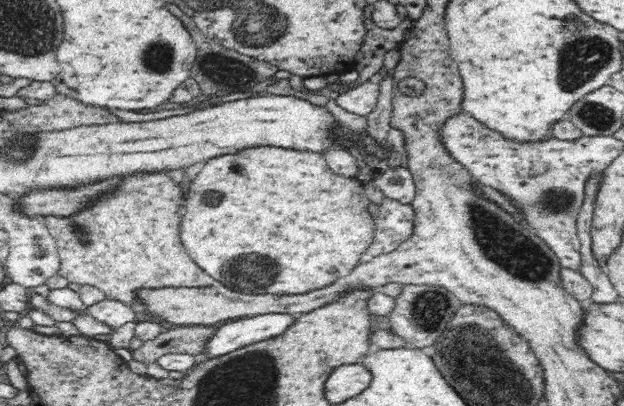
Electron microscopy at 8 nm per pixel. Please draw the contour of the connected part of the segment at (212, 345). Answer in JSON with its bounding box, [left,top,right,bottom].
[196,314,294,363]

